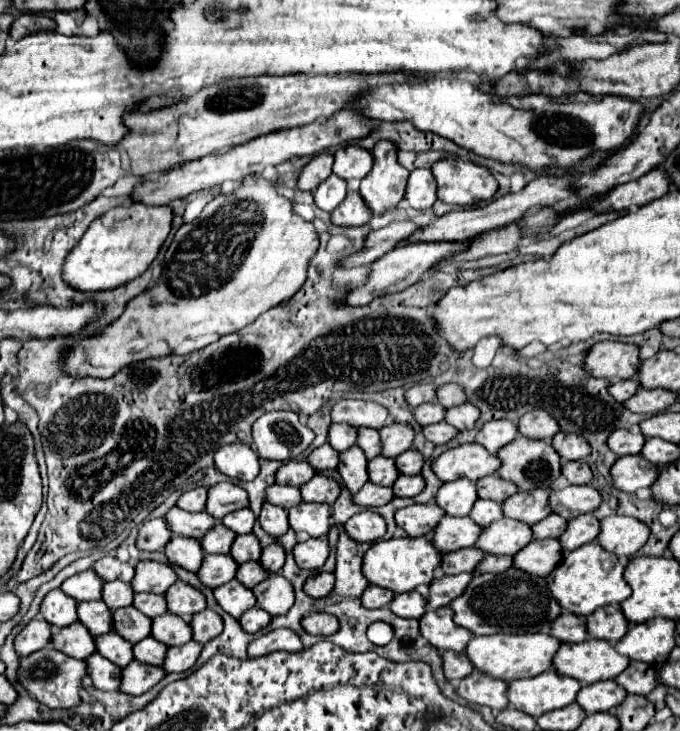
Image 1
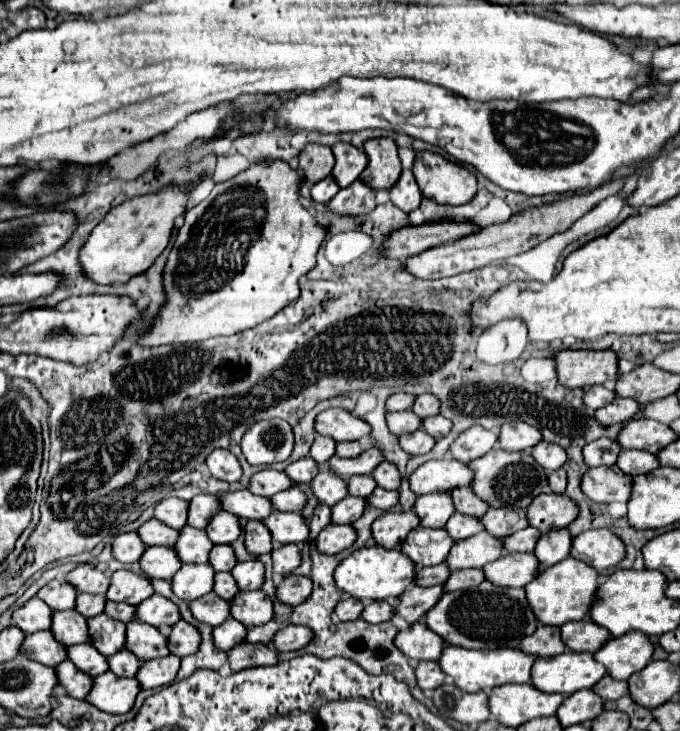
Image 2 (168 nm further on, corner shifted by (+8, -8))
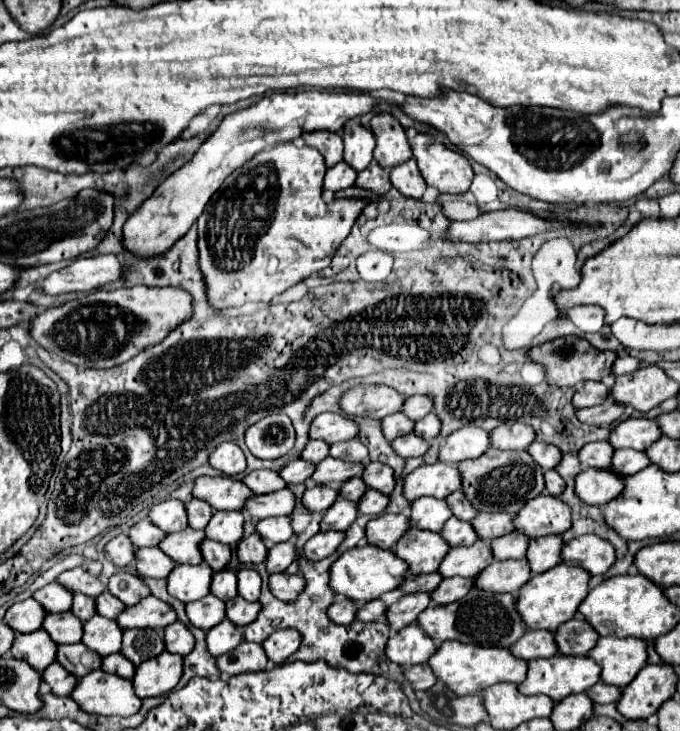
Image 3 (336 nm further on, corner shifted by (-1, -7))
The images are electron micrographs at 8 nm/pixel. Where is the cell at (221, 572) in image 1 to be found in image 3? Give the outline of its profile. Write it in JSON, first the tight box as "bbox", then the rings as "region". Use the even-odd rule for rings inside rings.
{"bbox":[166,563,212,603],"region":[[[206,563],[180,567],[176,565],[172,573],[166,577],[168,581],[168,593],[182,603],[190,603],[196,599],[202,599],[210,593],[210,581],[212,581],[212,569]]]}

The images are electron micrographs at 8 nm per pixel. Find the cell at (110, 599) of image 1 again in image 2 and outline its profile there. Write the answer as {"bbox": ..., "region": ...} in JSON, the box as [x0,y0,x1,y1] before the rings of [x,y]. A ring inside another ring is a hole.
{"bbox":[75,594,107,618],"region":[[[79,594],[75,608],[77,608],[85,618],[93,618],[93,616],[97,616],[97,614],[103,614],[105,604],[107,604],[107,596]]]}

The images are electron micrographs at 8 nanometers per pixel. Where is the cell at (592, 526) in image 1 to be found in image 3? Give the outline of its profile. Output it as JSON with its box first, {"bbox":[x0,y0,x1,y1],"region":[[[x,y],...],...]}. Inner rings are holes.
{"bbox":[526,535,562,573],"region":[[[548,535],[544,539],[530,539],[526,559],[532,569],[532,573],[544,573],[560,563],[560,549],[562,549],[562,537]]]}

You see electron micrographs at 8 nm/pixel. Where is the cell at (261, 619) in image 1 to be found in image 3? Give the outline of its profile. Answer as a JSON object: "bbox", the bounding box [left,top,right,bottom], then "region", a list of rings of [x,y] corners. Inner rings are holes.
{"bbox":[206,619,242,657],"region":[[[228,619],[220,621],[206,633],[206,649],[218,657],[232,651],[242,641],[242,629],[232,625]]]}

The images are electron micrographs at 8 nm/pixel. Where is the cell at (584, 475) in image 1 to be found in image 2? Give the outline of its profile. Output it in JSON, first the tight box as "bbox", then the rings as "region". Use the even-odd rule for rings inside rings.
{"bbox":[549,468,567,494],"region":[[[563,468],[555,470],[549,474],[549,488],[555,494],[563,494],[567,488],[567,472],[563,472]]]}

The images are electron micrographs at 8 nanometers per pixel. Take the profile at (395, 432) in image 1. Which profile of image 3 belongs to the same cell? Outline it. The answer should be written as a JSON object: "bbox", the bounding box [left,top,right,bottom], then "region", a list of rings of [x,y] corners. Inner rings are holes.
{"bbox":[308,457,364,485],"region":[[[328,457],[316,465],[316,471],[308,479],[308,483],[310,485],[330,485],[330,483],[340,485],[348,481],[350,477],[362,475],[362,471],[364,471],[362,463],[346,463],[342,459]]]}

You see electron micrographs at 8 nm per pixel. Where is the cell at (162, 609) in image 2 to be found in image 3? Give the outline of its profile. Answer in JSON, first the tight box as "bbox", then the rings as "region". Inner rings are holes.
{"bbox":[116,595,176,629],"region":[[[152,595],[132,607],[126,607],[116,619],[120,629],[134,629],[134,627],[136,629],[146,629],[146,627],[148,629],[164,629],[168,623],[160,623],[160,621],[174,623],[176,613],[168,603],[164,603]]]}

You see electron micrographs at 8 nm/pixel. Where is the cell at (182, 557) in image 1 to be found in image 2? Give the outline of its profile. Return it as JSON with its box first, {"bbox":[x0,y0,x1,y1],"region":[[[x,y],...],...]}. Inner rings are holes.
{"bbox":[141,548,181,580],"region":[[[147,548],[147,552],[141,556],[141,568],[149,578],[171,580],[171,576],[179,572],[181,560],[175,558],[171,548]]]}

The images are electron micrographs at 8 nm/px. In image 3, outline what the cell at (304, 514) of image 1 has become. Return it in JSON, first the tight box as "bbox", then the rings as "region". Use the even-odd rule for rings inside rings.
{"bbox":[256,517,294,547],"region":[[[268,517],[264,521],[258,521],[256,533],[264,539],[268,547],[294,537],[294,531],[290,527],[290,517]]]}

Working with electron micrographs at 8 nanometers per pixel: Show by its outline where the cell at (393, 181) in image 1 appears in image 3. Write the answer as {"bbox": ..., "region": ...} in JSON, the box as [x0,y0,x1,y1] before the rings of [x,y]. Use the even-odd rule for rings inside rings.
{"bbox":[370,113,412,169],"region":[[[376,113],[370,121],[370,129],[376,137],[374,159],[384,167],[392,169],[412,157],[410,143],[406,139],[404,127],[390,113]]]}

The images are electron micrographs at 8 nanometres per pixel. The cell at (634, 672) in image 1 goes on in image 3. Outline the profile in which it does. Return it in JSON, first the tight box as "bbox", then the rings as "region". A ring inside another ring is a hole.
{"bbox":[586,683,620,703],"region":[[[596,683],[586,691],[586,695],[592,699],[592,703],[616,703],[620,699],[620,689]]]}

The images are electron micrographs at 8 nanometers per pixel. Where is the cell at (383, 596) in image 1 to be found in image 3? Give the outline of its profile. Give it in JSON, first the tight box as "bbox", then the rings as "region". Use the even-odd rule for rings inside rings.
{"bbox":[326,599,358,625],"region":[[[336,599],[328,607],[326,615],[336,625],[350,625],[354,621],[354,617],[356,617],[356,609],[358,607],[354,605],[354,601],[350,601],[350,599]]]}

